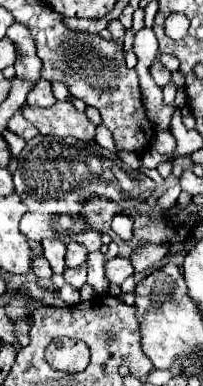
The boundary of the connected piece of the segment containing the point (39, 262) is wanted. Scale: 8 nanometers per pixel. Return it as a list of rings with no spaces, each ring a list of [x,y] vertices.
[[[38,256],[32,260],[32,272],[38,276],[38,278],[50,278],[52,276],[52,268],[50,264],[46,262],[46,258]]]

